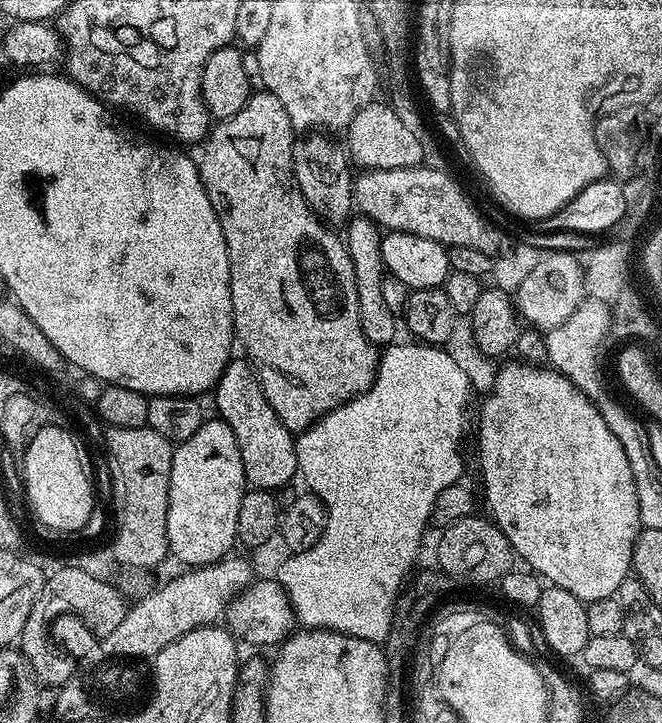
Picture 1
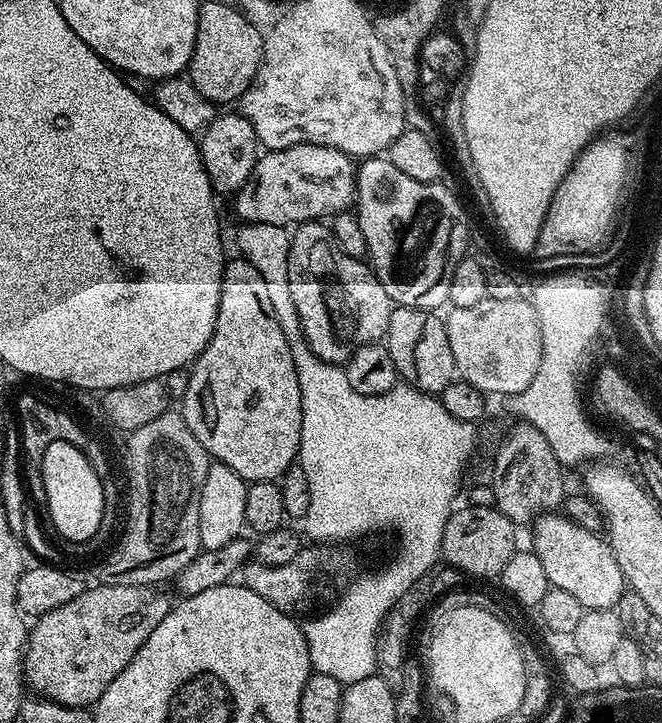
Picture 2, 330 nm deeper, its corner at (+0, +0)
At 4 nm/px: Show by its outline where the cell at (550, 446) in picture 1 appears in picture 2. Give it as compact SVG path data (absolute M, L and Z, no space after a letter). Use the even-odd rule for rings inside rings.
M545 514L531 525L531 551L538 554L546 570L546 578L551 587L567 590L574 594L584 609L615 609L618 598L626 590L624 571L614 558L612 545L603 535L586 530L575 520L569 520L563 514Z

